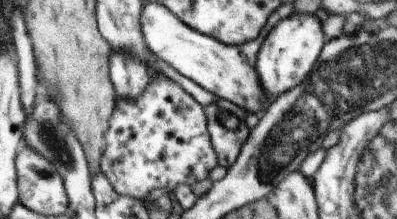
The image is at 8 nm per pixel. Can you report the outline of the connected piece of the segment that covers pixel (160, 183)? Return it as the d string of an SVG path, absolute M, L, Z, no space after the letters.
M162 74L151 75L149 85L136 99L118 102L105 141L99 165L102 175L115 193L141 201L151 189L166 193L178 184L201 182L218 165L202 106Z

